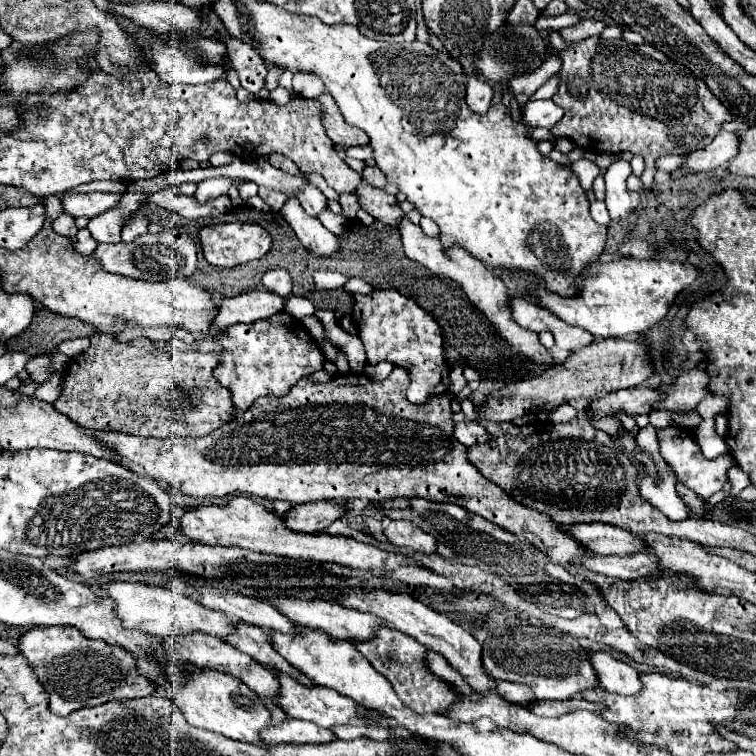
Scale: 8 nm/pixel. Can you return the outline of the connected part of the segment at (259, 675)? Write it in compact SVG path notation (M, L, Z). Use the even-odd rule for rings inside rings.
M192 633L192 635L184 635L184 637L172 635L172 637L164 639L164 649L166 649L168 657L178 659L178 663L186 663L186 665L196 665L200 669L216 669L220 673L228 673L228 675L240 679L242 683L246 683L260 697L278 699L278 695L280 695L278 693L280 681L278 681L276 673L268 671L266 667L256 663L246 653L242 653L236 647L228 645L222 637L212 637L212 635L204 635L204 633ZM170 651L172 651L172 655L170 655Z

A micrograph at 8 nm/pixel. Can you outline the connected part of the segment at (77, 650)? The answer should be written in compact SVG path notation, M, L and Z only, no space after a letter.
M76 627L30 629L20 635L18 647L38 675L44 689L48 691L52 711L58 715L68 715L70 711L82 707L96 707L114 699L136 699L154 693L154 683L138 677L134 657L128 651L112 647L106 641L86 639L80 631L76 631Z

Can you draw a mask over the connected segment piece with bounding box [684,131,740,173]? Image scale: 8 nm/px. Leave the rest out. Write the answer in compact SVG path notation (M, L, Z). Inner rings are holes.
M720 131L710 145L706 145L700 151L690 153L684 165L692 173L710 171L718 165L726 165L728 161L732 161L732 157L736 157L736 153L740 153L740 137L736 133Z

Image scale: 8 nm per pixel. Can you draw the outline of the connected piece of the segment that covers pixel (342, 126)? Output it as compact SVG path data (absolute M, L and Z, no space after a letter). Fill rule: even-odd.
M322 93L320 97L316 97L316 101L320 101L322 109L324 109L324 129L326 135L342 147L352 147L352 145L368 145L368 137L362 129L356 129L354 125L348 125L340 113L340 109L336 107L334 99L330 97L330 93Z

